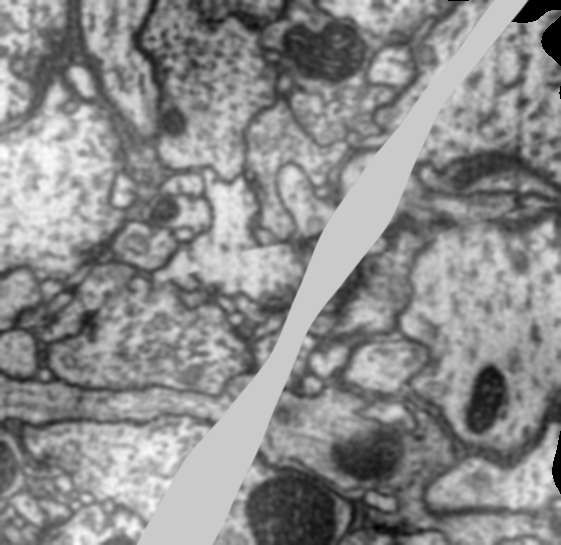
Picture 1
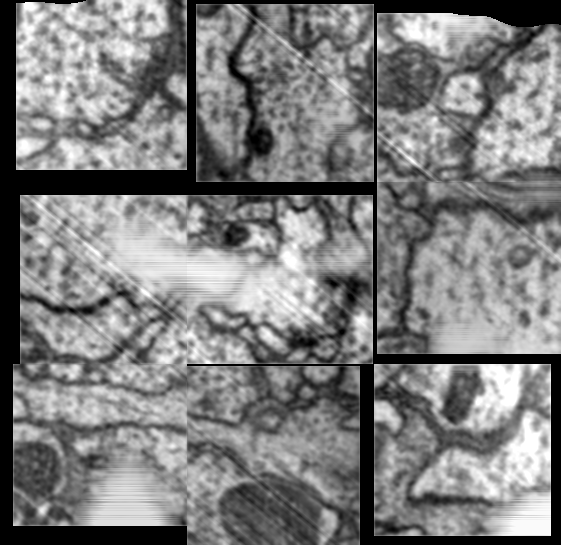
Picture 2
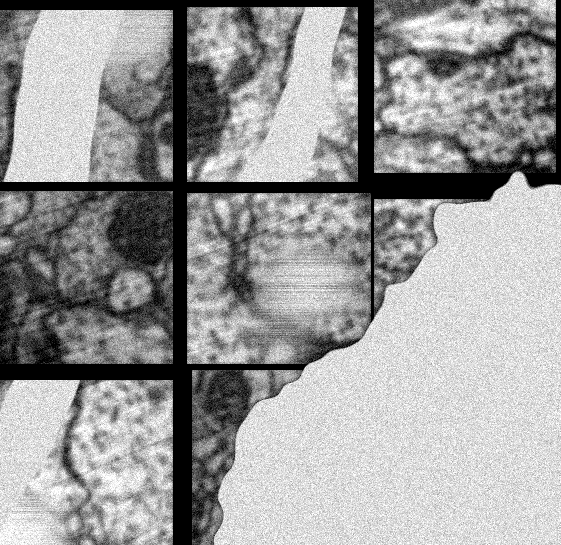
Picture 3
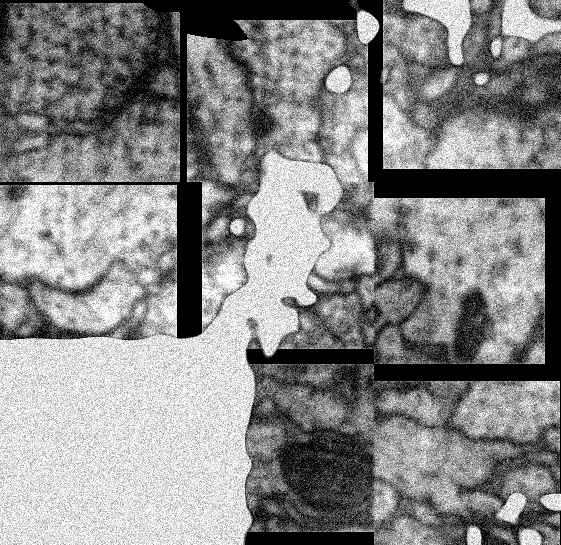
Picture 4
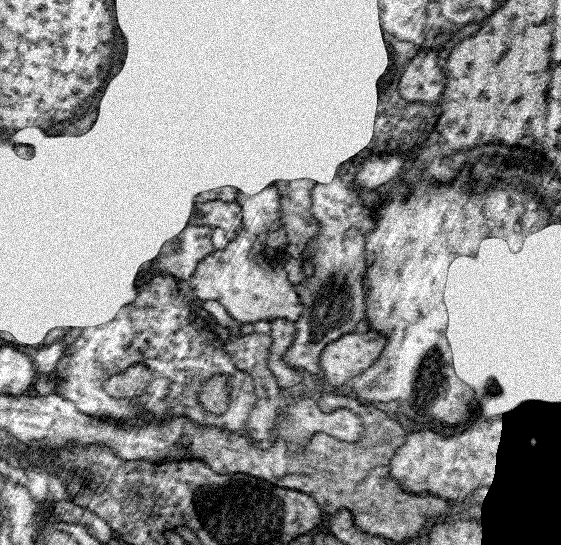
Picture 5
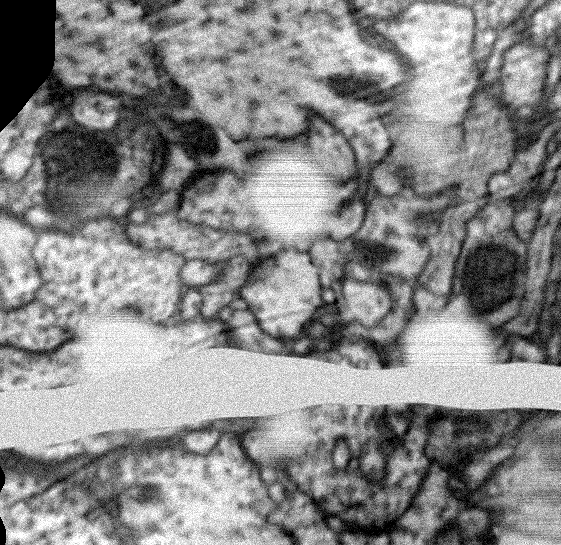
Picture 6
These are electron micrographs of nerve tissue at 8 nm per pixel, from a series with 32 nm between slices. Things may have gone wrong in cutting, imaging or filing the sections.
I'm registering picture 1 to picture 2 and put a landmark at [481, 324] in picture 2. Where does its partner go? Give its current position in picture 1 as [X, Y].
[491, 335]

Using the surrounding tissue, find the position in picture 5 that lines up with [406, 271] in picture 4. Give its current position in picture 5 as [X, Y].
[365, 326]

